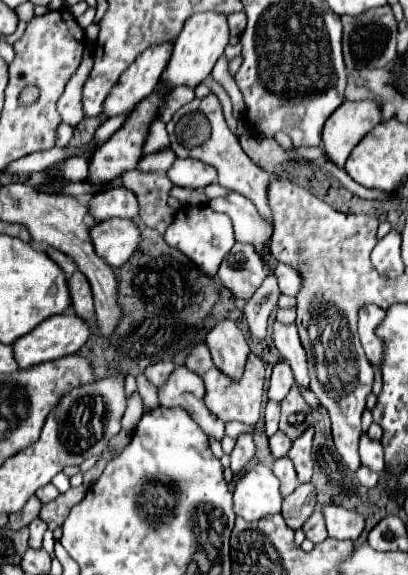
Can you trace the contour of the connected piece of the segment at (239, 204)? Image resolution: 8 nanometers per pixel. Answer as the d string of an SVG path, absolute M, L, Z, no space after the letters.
M232 191L226 197L210 199L208 207L212 211L226 213L234 223L236 239L242 243L254 243L256 251L262 253L264 243L272 235L272 227L266 225L266 221L262 221L262 217L258 217L258 211L254 209L250 199Z

